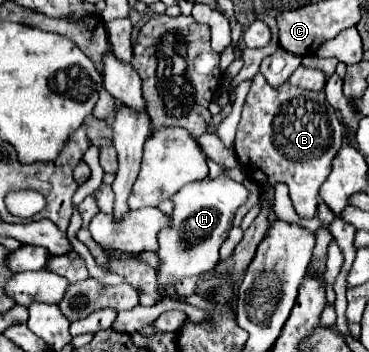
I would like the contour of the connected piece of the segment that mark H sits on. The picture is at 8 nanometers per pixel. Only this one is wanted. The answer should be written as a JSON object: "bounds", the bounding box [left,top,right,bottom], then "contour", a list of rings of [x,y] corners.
{"bounds":[157,173,249,289],"contour":[[[221,173],[219,177],[211,179],[205,177],[201,181],[195,181],[191,185],[185,185],[171,197],[173,201],[173,213],[171,225],[167,229],[159,231],[159,271],[157,281],[159,289],[171,287],[175,281],[187,277],[187,275],[201,275],[211,271],[219,261],[219,247],[227,239],[231,221],[235,217],[235,211],[247,201],[249,191],[243,183],[237,183],[227,173]]]}

